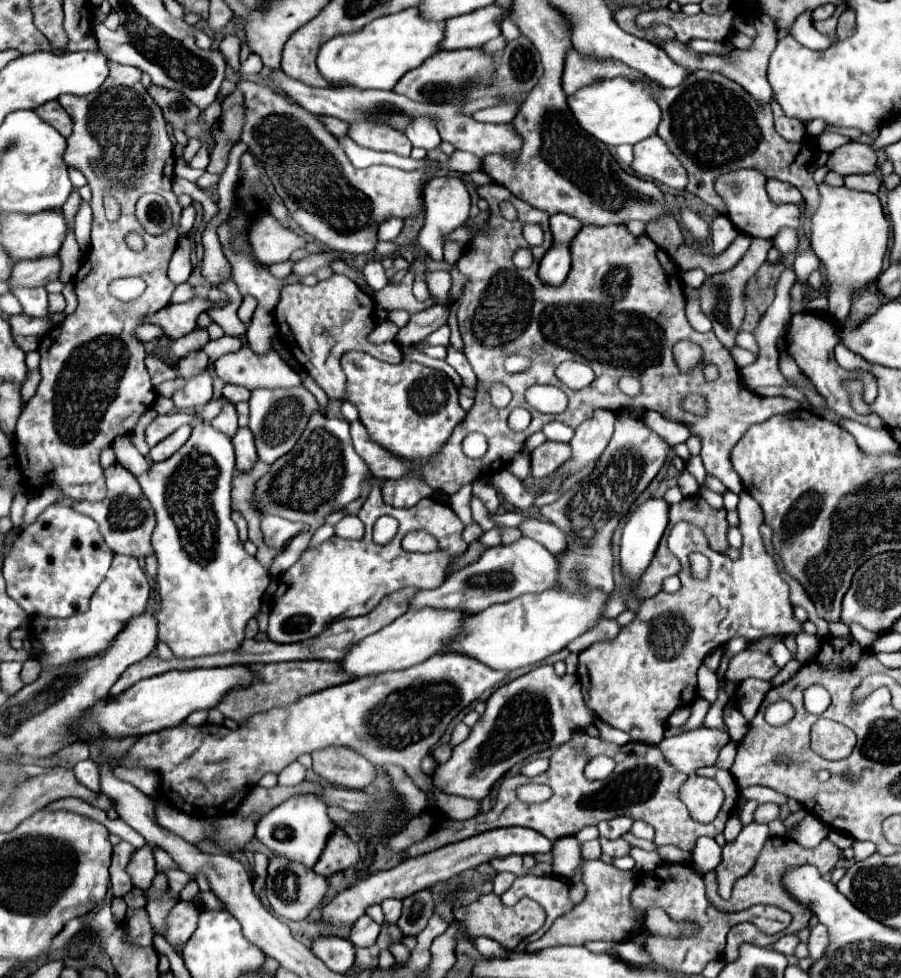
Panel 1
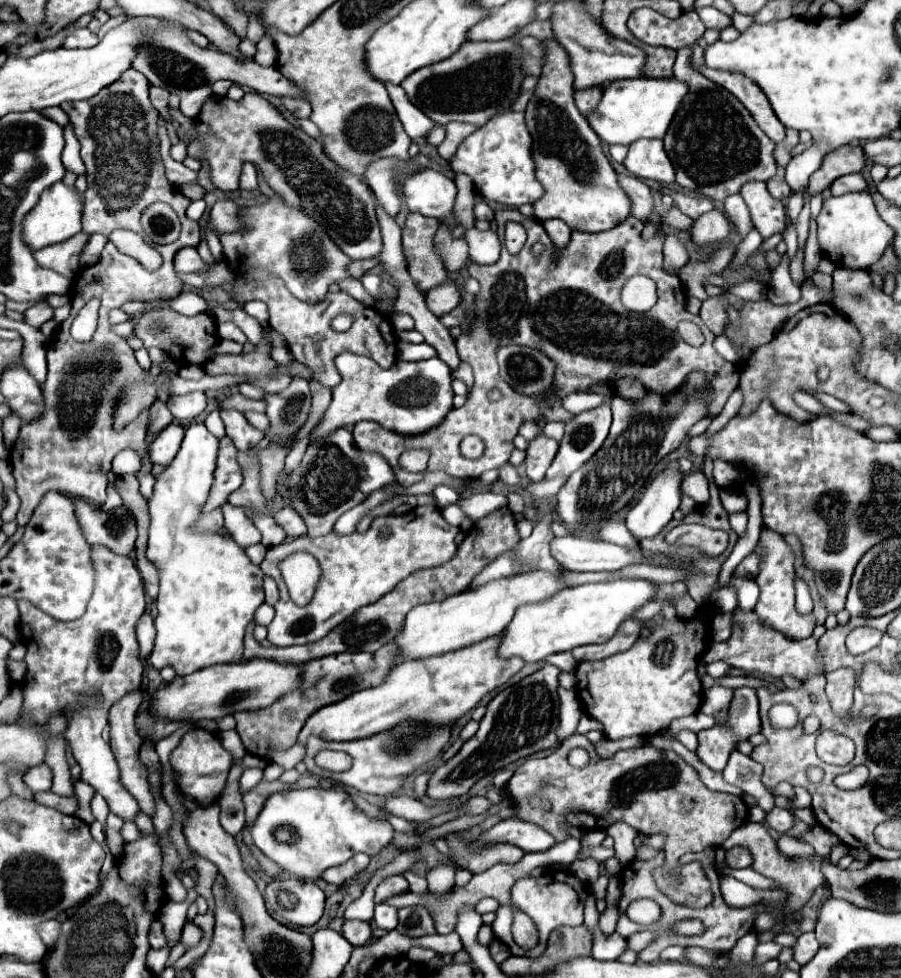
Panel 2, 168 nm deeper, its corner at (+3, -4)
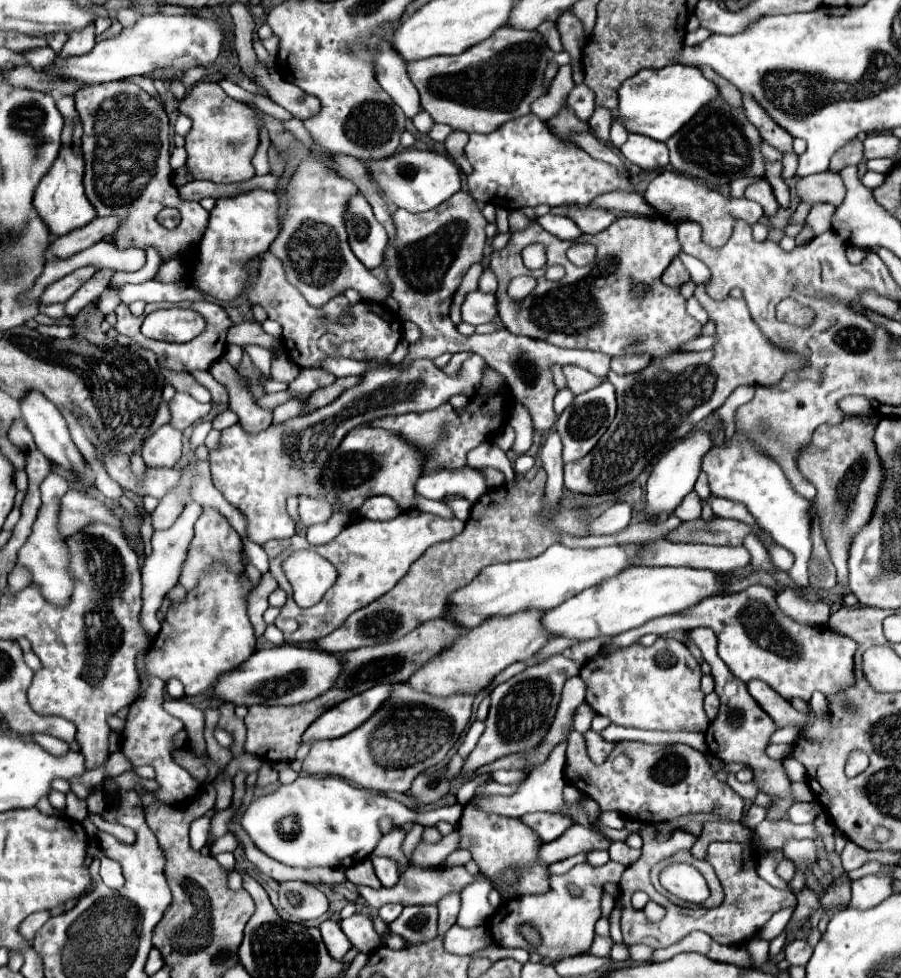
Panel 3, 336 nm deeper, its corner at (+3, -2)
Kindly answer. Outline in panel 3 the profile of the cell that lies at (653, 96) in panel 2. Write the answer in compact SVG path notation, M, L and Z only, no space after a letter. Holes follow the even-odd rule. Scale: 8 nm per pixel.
M670 65L662 69L644 69L638 75L626 79L618 89L620 105L618 119L630 133L640 133L658 141L668 141L678 129L682 129L710 99L718 97L718 87L702 75L698 67Z

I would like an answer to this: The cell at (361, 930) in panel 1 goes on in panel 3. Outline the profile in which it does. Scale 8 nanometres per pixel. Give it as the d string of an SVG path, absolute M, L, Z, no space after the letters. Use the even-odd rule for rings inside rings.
M356 913L348 919L340 921L342 931L350 939L350 943L362 951L362 953L372 953L380 945L380 935L372 927L372 919L368 915Z

